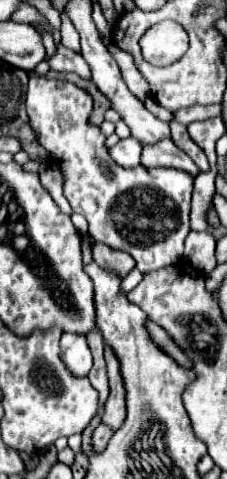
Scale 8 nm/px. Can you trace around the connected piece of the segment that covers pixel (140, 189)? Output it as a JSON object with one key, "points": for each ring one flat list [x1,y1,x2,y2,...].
{"points":[[32,77,26,91,26,113,30,119,30,127,36,133,38,143,48,151,50,159,58,163,64,175,64,195,70,201,72,209,86,217,88,235,94,241,106,243,112,249,126,251,134,257,138,269,142,273,156,271,158,267,166,267,170,263,178,263,184,257,184,239,190,233,188,213,190,213,190,195,192,195,192,175,178,169,154,167,146,169,144,165,122,167,110,159,110,149,106,147,106,137,100,127,90,123,90,115,94,109,94,99,88,91,80,89,74,83,62,79,46,79]]}

